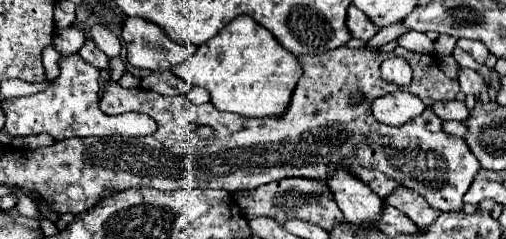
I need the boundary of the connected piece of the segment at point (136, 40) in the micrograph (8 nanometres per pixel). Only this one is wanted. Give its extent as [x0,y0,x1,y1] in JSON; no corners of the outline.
[123,17,195,71]

